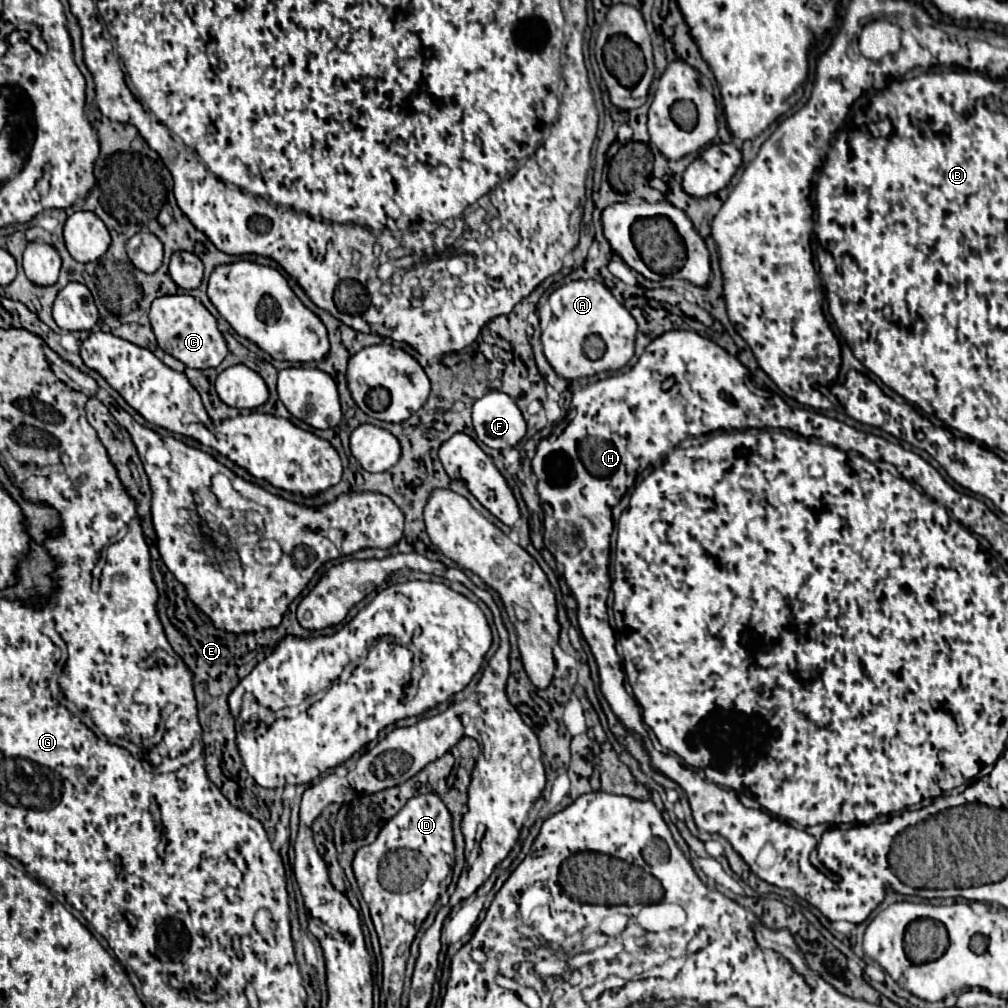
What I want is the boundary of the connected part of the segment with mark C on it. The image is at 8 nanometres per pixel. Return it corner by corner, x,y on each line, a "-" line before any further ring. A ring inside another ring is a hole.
164,295
152,301
150,307
150,325
156,335
158,345
168,351
172,357
180,359
186,367
208,369
218,367
228,353
226,341
218,331
214,315
192,295

